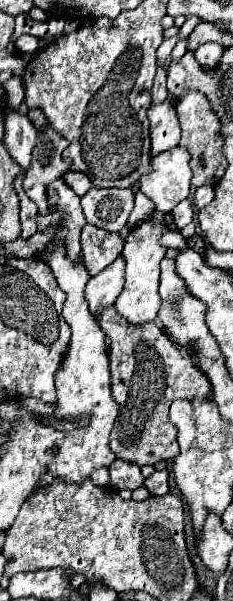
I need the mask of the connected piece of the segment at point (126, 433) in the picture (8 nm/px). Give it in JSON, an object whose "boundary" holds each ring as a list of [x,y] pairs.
{"boundary":[[[114,307],[102,311],[98,323],[110,339],[112,395],[120,405],[120,415],[110,433],[110,449],[118,459],[138,467],[174,459],[178,455],[178,443],[174,437],[176,429],[168,419],[168,407],[174,399],[212,399],[208,377],[194,367],[192,359],[178,349],[156,323],[126,323]]]}

